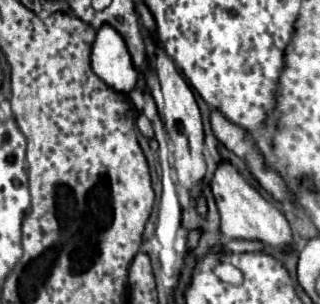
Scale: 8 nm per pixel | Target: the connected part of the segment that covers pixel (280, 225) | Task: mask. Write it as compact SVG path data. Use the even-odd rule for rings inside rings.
M219 161L209 187L221 213L221 233L227 239L257 239L273 247L287 247L293 243L291 229L283 213L273 203L269 203L255 187L251 187L229 161Z

